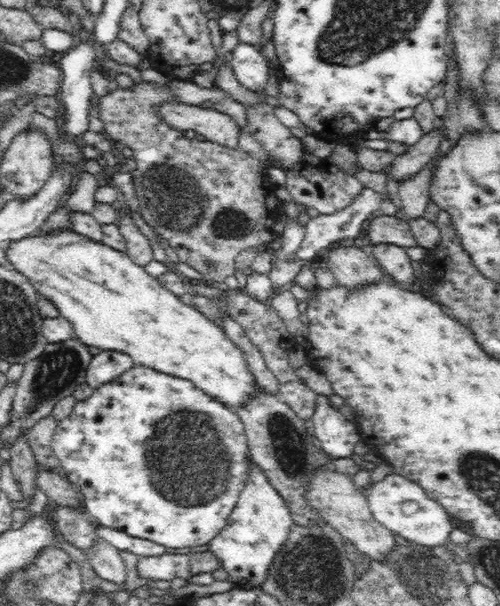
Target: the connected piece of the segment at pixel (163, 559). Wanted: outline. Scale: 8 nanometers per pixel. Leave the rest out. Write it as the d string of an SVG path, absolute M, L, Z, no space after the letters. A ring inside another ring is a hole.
M167 554L159 556L138 556L137 571L149 579L172 581L175 577L188 580L191 576L190 556Z

